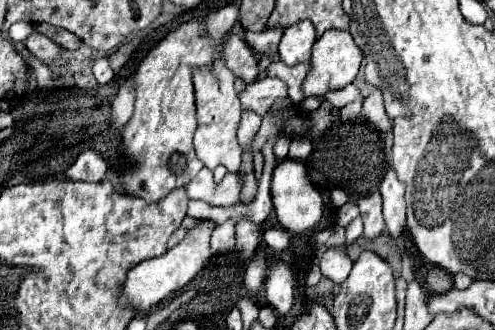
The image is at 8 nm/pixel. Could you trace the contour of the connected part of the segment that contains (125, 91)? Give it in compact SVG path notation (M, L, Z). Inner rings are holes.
M127 83L119 89L111 105L113 127L121 127L129 121L129 117L133 115L133 103L135 103L135 83Z

